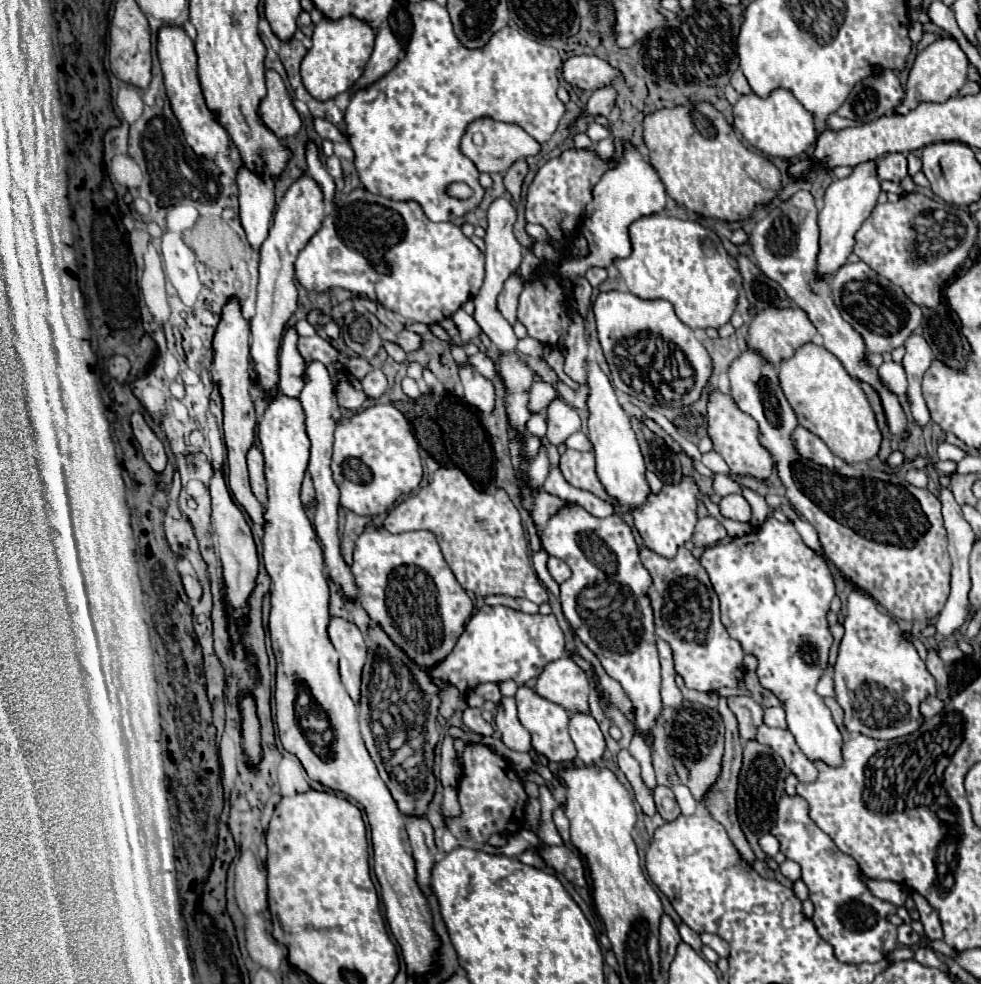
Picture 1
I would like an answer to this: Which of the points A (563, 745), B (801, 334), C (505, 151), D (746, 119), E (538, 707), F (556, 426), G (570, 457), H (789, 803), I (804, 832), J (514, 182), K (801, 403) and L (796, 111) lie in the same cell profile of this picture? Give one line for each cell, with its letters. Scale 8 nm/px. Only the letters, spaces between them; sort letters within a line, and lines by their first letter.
A E
B
C
D L
F
G
H I
J
K

